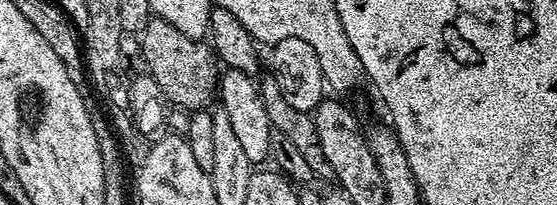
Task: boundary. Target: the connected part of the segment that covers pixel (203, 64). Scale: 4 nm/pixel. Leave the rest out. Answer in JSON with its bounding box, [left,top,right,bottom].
[139,16,219,114]

